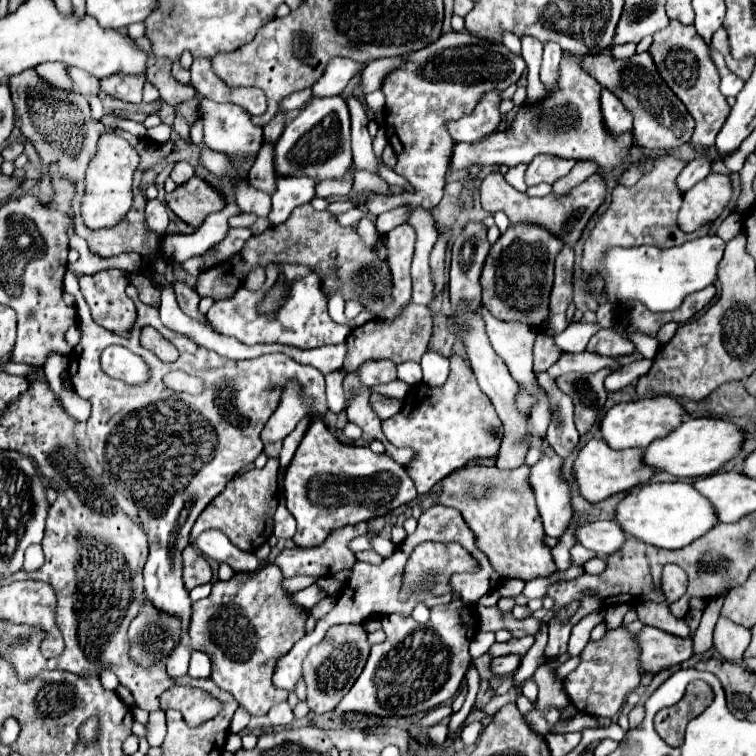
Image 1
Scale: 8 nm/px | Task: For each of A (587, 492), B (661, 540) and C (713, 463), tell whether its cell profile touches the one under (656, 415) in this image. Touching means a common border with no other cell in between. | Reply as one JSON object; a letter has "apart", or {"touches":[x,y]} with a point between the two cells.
{"A":{"touches":[619,449]},"B":"apart","C":{"touches":[664,435]}}

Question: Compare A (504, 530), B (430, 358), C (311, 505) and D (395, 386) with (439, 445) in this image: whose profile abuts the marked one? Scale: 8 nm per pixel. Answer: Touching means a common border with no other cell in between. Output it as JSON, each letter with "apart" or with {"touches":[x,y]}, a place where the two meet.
{"A":{"touches":[455,471]},"B":{"touches":[445,380]},"C":{"touches":[412,480]},"D":{"touches":[408,393]}}

